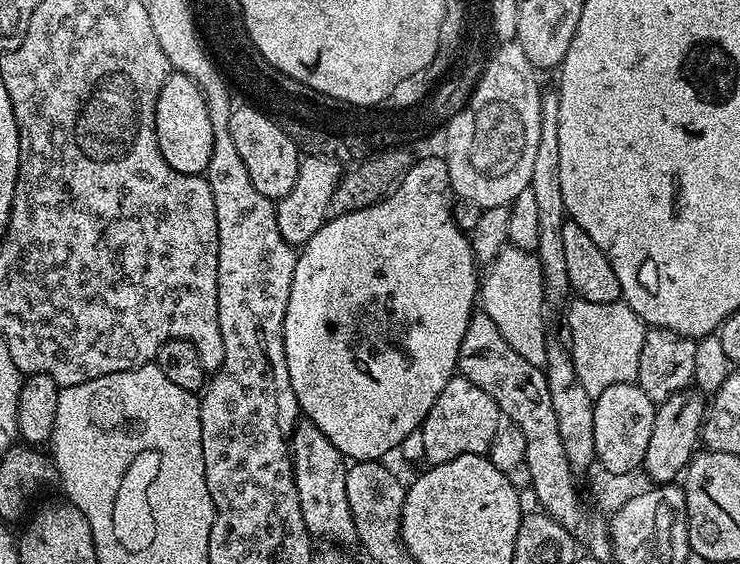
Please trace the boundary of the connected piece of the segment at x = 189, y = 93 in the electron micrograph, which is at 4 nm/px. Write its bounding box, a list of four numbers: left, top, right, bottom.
[156,71,214,176]

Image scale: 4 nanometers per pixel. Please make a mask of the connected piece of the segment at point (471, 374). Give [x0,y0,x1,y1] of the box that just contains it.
[456,310,554,412]

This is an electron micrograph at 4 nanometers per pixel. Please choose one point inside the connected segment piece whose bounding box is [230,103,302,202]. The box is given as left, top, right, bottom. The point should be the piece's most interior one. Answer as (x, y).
(272, 162)

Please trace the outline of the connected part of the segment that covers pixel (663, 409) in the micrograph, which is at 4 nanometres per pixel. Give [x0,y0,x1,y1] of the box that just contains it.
[642,386,705,485]

